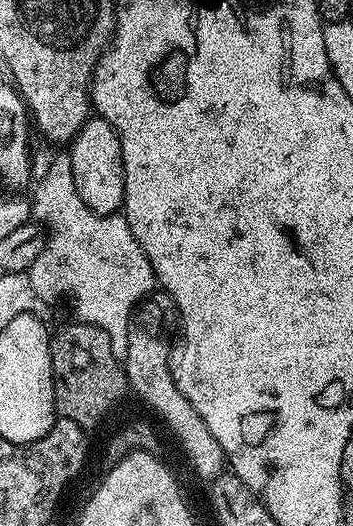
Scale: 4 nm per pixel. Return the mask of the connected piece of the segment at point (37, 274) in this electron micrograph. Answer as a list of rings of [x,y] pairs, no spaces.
[[[62,157],[51,161],[50,168],[43,173],[38,188],[35,189],[34,195],[32,194],[32,215],[46,234],[42,251],[36,257],[36,261],[32,261],[28,272],[32,289],[36,289],[36,297],[45,304],[56,302],[61,295],[71,295],[82,306],[77,318],[82,321],[88,320],[93,327],[108,333],[112,353],[118,360],[124,361],[128,357],[130,316],[133,315],[134,308],[156,287],[152,265],[144,249],[140,249],[125,214],[97,215],[93,212],[76,191],[69,158]]]

